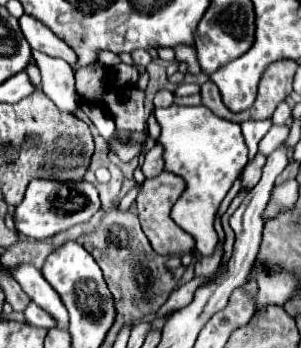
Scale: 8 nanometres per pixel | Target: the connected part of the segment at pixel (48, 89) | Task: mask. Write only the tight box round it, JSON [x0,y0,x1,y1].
[32,50,82,112]

